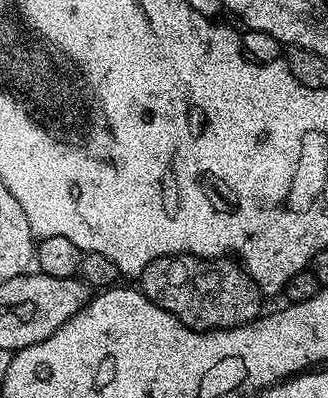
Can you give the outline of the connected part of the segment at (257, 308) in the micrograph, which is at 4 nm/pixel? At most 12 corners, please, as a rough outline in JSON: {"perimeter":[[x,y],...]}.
{"perimeter":[[158,256],[137,284],[198,332],[259,319],[242,263]]}

